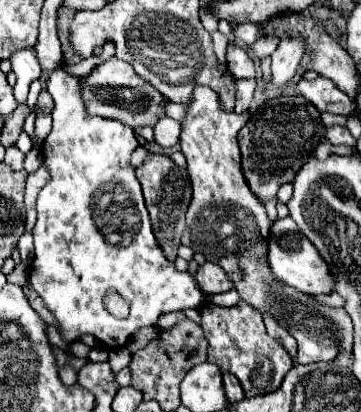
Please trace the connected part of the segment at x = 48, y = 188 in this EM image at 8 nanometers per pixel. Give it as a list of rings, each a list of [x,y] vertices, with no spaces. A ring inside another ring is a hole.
[[[61,61],[53,71],[51,75],[47,77],[47,91],[51,93],[53,101],[55,101],[55,109],[53,109],[53,129],[51,133],[47,135],[41,151],[43,151],[43,163],[47,165],[49,173],[51,173],[51,181],[41,189],[39,193],[39,199],[37,199],[37,223],[35,223],[35,229],[33,229],[33,237],[35,237],[35,257],[31,261],[31,267],[29,267],[29,285],[39,293],[39,297],[45,301],[47,309],[57,317],[59,321],[59,331],[61,335],[65,337],[65,341],[77,341],[81,335],[93,335],[95,339],[99,339],[103,345],[107,345],[109,349],[119,349],[123,347],[131,335],[135,335],[137,329],[141,327],[147,327],[147,325],[155,325],[157,319],[163,315],[163,313],[171,313],[171,311],[183,311],[183,309],[195,309],[197,305],[203,303],[205,295],[201,293],[201,289],[197,289],[197,285],[193,285],[193,277],[189,273],[179,273],[167,259],[165,255],[161,253],[159,245],[155,245],[155,237],[153,237],[153,229],[151,229],[151,221],[149,221],[149,213],[145,209],[145,201],[143,201],[143,193],[141,193],[141,185],[135,177],[135,169],[131,167],[129,163],[129,157],[131,153],[137,149],[137,137],[133,133],[131,127],[115,121],[115,119],[105,119],[105,117],[97,117],[97,115],[89,115],[85,111],[85,105],[83,105],[83,99],[81,99],[81,85],[79,85],[79,77],[67,73],[65,69],[65,61]],[[107,289],[117,289],[129,303],[131,303],[131,313],[127,319],[117,319],[113,317],[111,313],[107,313],[103,309],[103,295]]]

